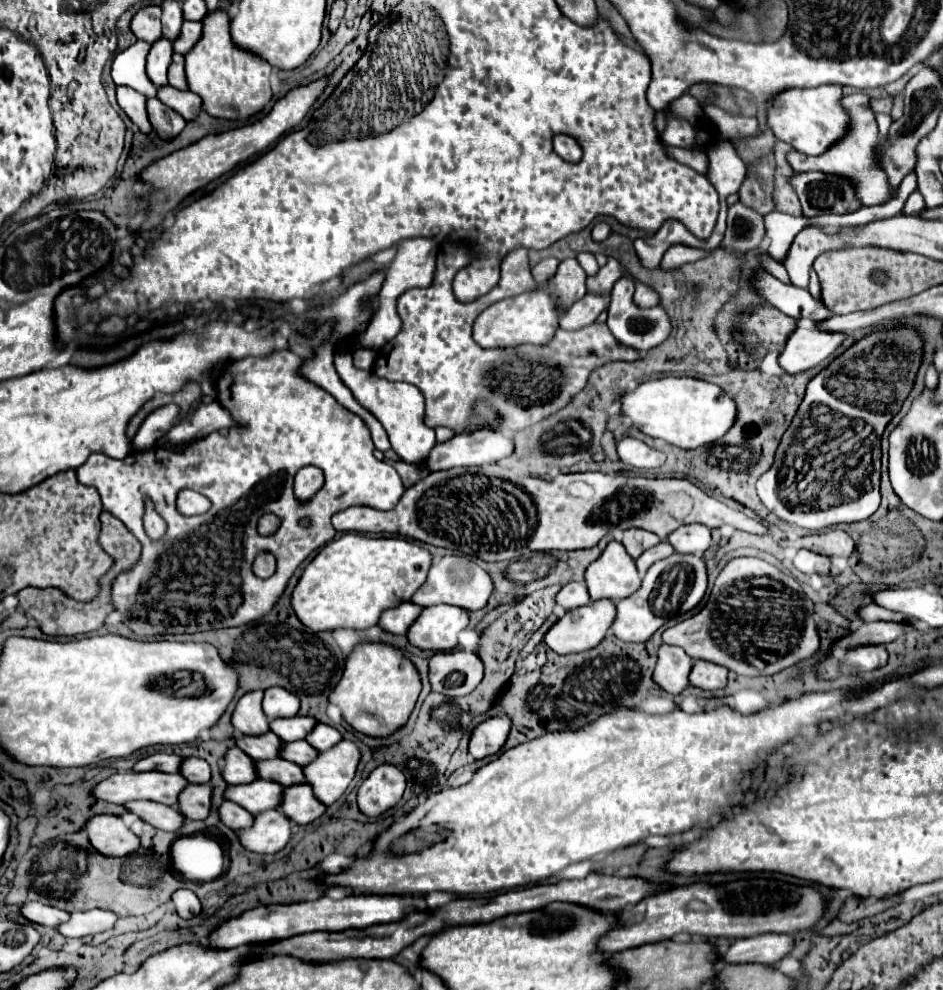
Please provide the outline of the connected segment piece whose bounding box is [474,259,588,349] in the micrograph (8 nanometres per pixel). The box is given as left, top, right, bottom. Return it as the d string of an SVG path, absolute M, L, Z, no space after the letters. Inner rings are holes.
M564 259L548 283L522 295L502 299L480 313L480 317L474 321L474 341L484 349L506 349L526 343L548 345L558 329L558 311L568 311L572 303L586 295L586 277L588 275L576 259Z

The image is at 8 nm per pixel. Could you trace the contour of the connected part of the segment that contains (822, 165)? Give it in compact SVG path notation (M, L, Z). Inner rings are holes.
M854 93L850 97L844 97L844 105L848 105L848 109L852 109L852 117L856 117L856 129L852 129L852 137L844 137L846 141L840 141L840 145L832 145L832 149L828 149L828 153L822 153L820 157L808 157L804 153L792 151L788 153L788 161L798 173L822 171L826 175L838 175L852 181L856 199L860 201L862 207L888 203L892 199L892 187L876 153L878 127L876 127L876 115L870 107L870 97L866 93Z

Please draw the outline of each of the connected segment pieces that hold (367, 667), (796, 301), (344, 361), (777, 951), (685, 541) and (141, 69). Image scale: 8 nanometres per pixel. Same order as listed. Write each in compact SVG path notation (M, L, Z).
M360 643L348 655L342 679L328 697L340 707L342 719L368 737L390 737L408 723L420 695L420 677L414 665L398 649L384 643Z
M758 273L756 279L752 281L752 287L782 313L790 317L798 317L798 327L802 329L810 329L810 327L818 329L818 323L830 315L830 311L824 309L824 303L810 297L806 289L784 285L782 281L778 281L768 273Z
M337 348L335 352L340 352L334 355L334 366L340 379L344 381L344 385L348 385L348 389L352 391L356 401L384 425L384 429L390 437L392 449L402 457L402 461L418 463L424 457L428 457L428 453L436 445L436 437L434 437L434 429L424 425L424 396L418 387L414 387L410 383L394 383L394 381L380 379L372 371L354 367L351 354L345 352L344 349Z
M764 933L760 937L736 939L724 953L720 953L722 963L760 963L772 965L780 961L790 949L794 941L790 935Z
M684 525L668 535L678 553L702 555L712 545L712 531L706 525Z
M136 41L122 53L118 53L112 61L112 79L116 85L126 85L144 93L146 97L156 97L156 87L148 83L146 77L146 57L150 45L144 41Z

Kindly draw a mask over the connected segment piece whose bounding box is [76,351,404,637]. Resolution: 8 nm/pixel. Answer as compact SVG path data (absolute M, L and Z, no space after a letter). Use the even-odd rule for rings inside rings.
M274 351L266 357L246 357L228 365L216 382L218 401L226 407L238 427L230 427L227 435L214 432L206 439L200 439L186 449L158 447L144 453L130 453L126 459L112 459L104 453L94 453L84 465L76 469L76 477L82 485L92 485L100 493L102 511L112 513L120 519L134 537L142 543L142 553L138 563L120 573L112 581L112 605L114 611L124 615L124 625L130 627L138 637L154 635L178 635L178 633L198 633L208 629L238 627L256 621L272 609L272 605L282 595L294 569L314 551L330 539L336 531L330 523L332 515L344 511L352 505L366 505L380 511L390 511L396 507L404 493L404 485L396 469L388 463L380 463L372 451L374 443L370 431L360 417L338 405L338 401L316 387L314 383L302 379L298 369L302 359L290 351ZM314 465L324 473L324 487L308 503L298 503L292 495L292 481L298 469ZM190 487L206 495L212 507L196 517L184 517L176 509L178 489ZM144 499L150 499L156 513L166 521L168 529L162 539L154 541L148 535L140 535L140 519L144 517ZM264 513L274 513L280 519L280 527L274 535L262 537L256 531L258 519ZM302 519L310 519L310 525L300 525ZM268 551L276 557L276 573L270 579L258 579L252 573L252 561L256 553Z

